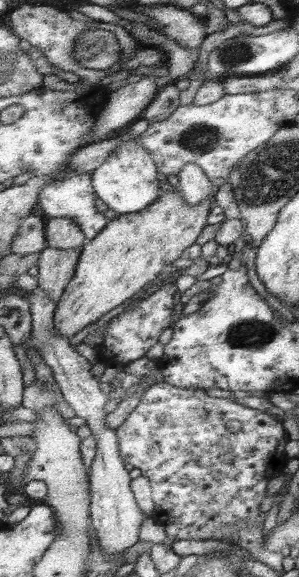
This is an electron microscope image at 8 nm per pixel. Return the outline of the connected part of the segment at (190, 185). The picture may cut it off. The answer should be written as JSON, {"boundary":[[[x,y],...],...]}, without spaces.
{"boundary":[[[190,162],[178,174],[178,190],[184,194],[185,201],[189,205],[201,205],[203,201],[209,199],[209,196],[215,196],[220,187],[218,187],[207,173],[194,162]]]}

